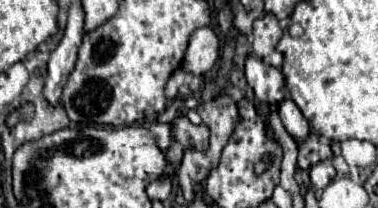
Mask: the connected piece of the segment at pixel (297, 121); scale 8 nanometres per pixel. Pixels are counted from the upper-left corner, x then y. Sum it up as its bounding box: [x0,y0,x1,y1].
[279,97,309,143]

